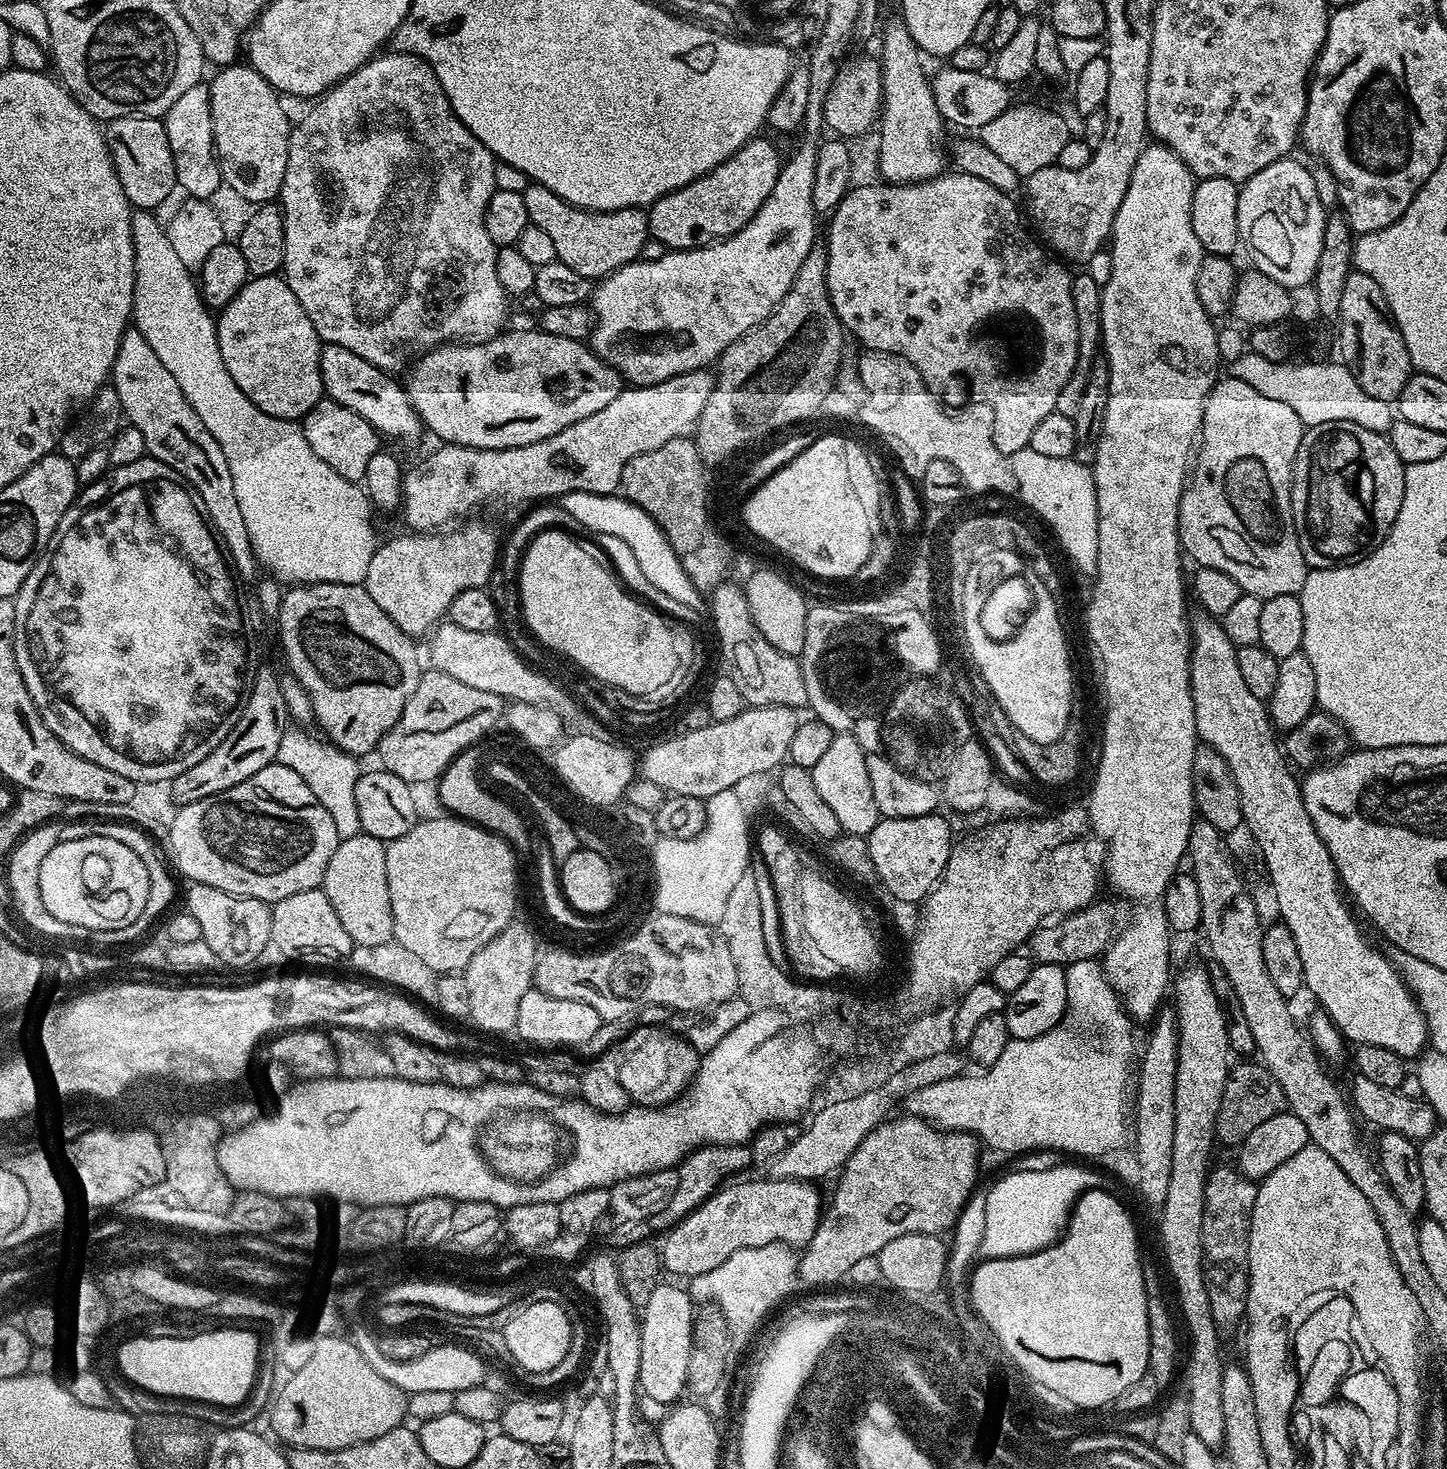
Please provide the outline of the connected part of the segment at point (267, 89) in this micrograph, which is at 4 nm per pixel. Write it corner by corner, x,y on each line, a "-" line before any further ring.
237,62
221,67
207,85
210,93
210,114
212,115
212,141
216,143
216,159
220,162
220,178
252,206
275,201
280,195
282,178
286,178
286,158
288,143
292,137
293,125
288,124
288,116
280,105
281,97
270,87
266,78
258,74
247,63

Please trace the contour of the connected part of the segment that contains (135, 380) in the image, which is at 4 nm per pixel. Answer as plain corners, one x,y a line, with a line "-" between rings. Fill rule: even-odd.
135,326
124,331
114,358
110,386
118,394
123,419
142,433
145,453
174,469
202,498
206,514
210,514
210,522
214,522
220,541
226,546
235,575
241,581
254,579
258,561
247,541
248,531
242,510
238,510
238,498
234,498
234,478
230,478
226,454
222,454
222,446
214,442
214,434
202,426
202,418
194,414
194,406
186,402
186,394
182,394
178,382
174,382
174,374
162,366
158,354
150,350
150,342
142,338

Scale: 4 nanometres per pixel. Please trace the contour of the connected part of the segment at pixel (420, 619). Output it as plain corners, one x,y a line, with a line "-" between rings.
464,528
461,532
448,530
443,534
407,534
396,536
379,545
370,558
370,570
366,570
366,578
362,587
368,591
370,598
386,610
386,614
407,636
427,637
448,615
450,602
462,594
462,590
483,588
492,576
492,567
498,564
498,544
496,536
488,528

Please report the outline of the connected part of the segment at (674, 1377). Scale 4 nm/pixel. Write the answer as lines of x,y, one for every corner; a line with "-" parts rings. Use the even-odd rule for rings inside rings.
657,1283
646,1302
640,1320
642,1362
640,1363
640,1387
652,1400
672,1406
681,1399
684,1387
689,1387
687,1366
690,1364
692,1330
694,1327
693,1297
676,1284

